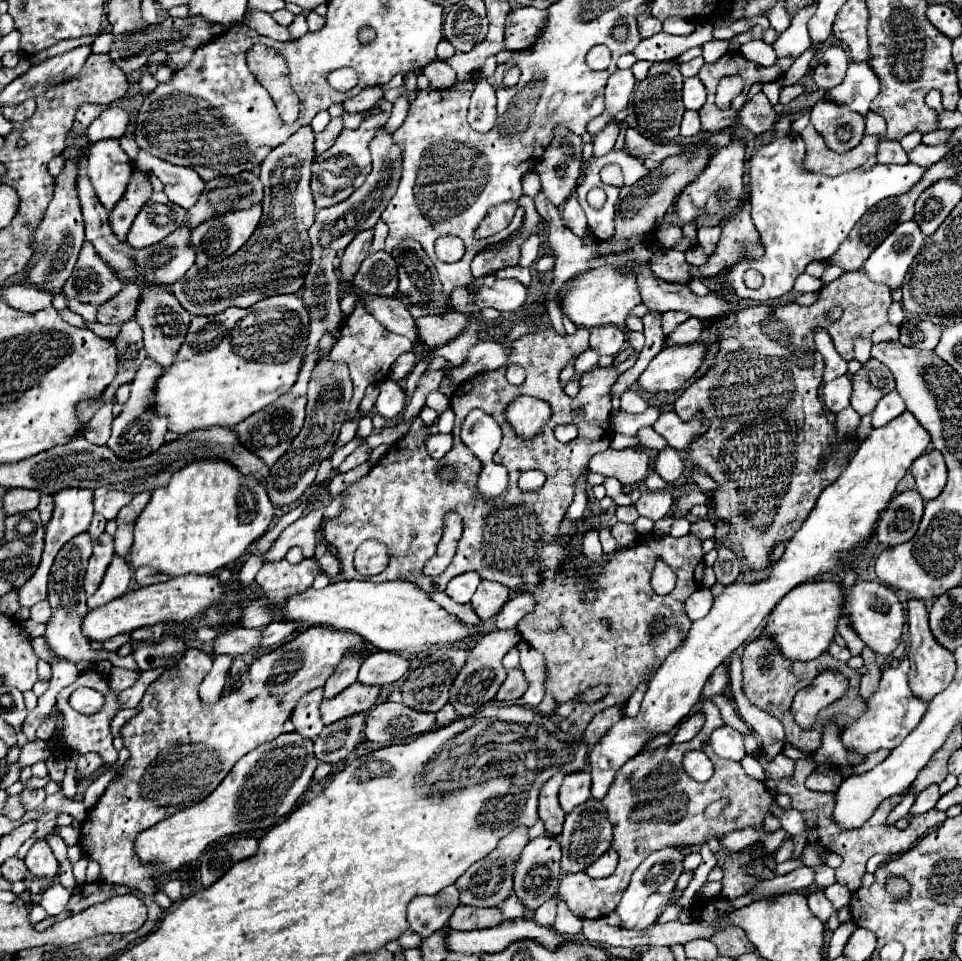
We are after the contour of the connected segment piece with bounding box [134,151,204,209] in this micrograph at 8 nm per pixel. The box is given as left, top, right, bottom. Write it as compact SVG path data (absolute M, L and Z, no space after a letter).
M146 151L138 153L138 159L134 165L136 165L136 169L140 169L144 173L148 171L148 173L156 175L164 183L166 197L184 209L192 207L204 189L204 181L200 179L200 175L194 169L166 163Z

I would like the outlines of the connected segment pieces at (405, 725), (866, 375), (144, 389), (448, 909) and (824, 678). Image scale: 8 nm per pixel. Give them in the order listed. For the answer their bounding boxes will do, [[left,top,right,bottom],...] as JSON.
[[364,701,436,743],[852,359,894,415],[108,359,168,459],[408,885,460,939],[792,671,848,729]]

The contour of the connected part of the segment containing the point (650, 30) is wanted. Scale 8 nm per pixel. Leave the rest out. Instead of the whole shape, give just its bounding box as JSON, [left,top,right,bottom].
[636,13,660,39]

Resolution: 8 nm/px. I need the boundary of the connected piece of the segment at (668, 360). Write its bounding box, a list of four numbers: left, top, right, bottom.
[636,341,706,393]

